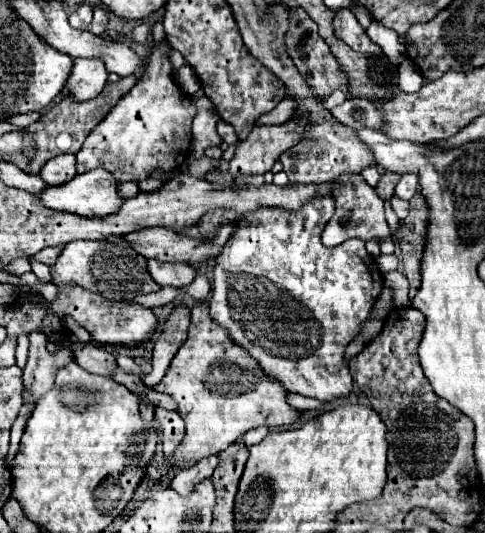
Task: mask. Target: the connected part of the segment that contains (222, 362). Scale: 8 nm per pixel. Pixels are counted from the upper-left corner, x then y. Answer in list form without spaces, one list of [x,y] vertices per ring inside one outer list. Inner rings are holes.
[[[198,301],[192,307],[188,339],[172,359],[160,385],[156,385],[156,391],[174,397],[180,417],[186,421],[186,437],[176,451],[176,461],[218,455],[228,445],[242,441],[246,431],[292,425],[302,413],[286,403],[286,387],[266,375],[258,361],[236,345],[222,325],[210,319],[208,301]],[[238,387],[244,387],[244,393],[238,393]]]

